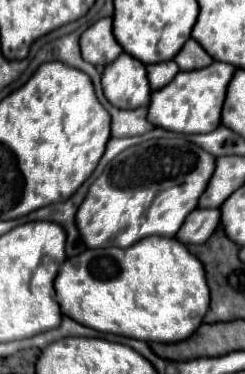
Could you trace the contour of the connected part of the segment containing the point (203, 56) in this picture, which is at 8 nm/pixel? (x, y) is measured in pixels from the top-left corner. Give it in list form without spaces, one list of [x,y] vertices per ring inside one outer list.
[[[189,38],[185,42],[181,52],[175,56],[175,60],[177,60],[181,70],[199,70],[199,68],[205,68],[205,66],[209,66],[213,62],[213,58],[193,38]]]

